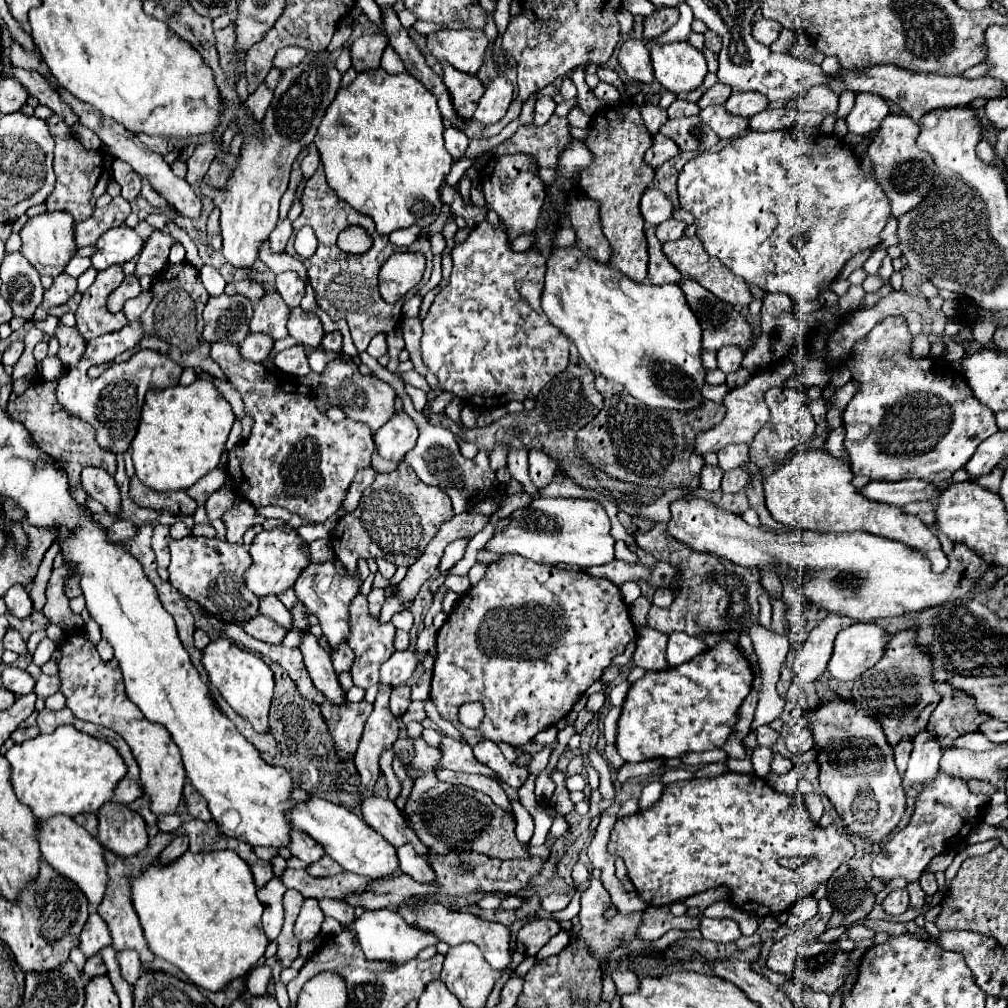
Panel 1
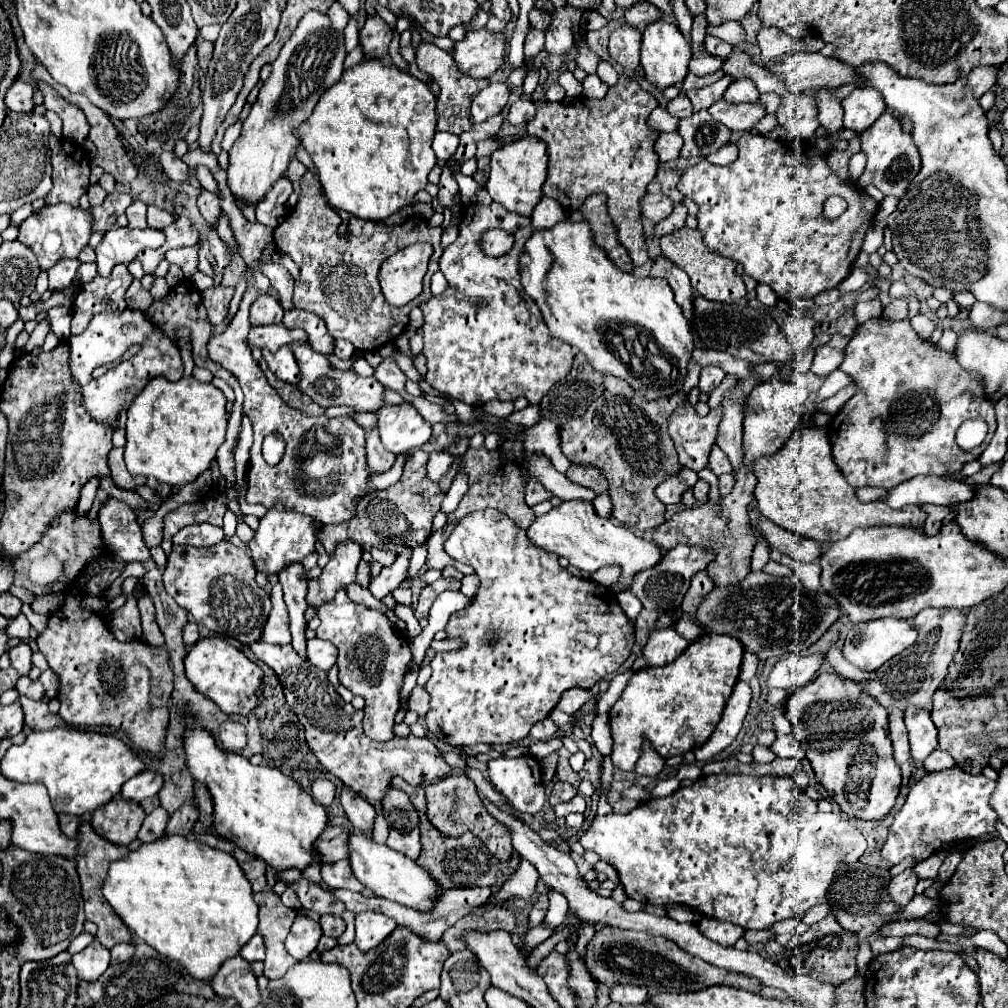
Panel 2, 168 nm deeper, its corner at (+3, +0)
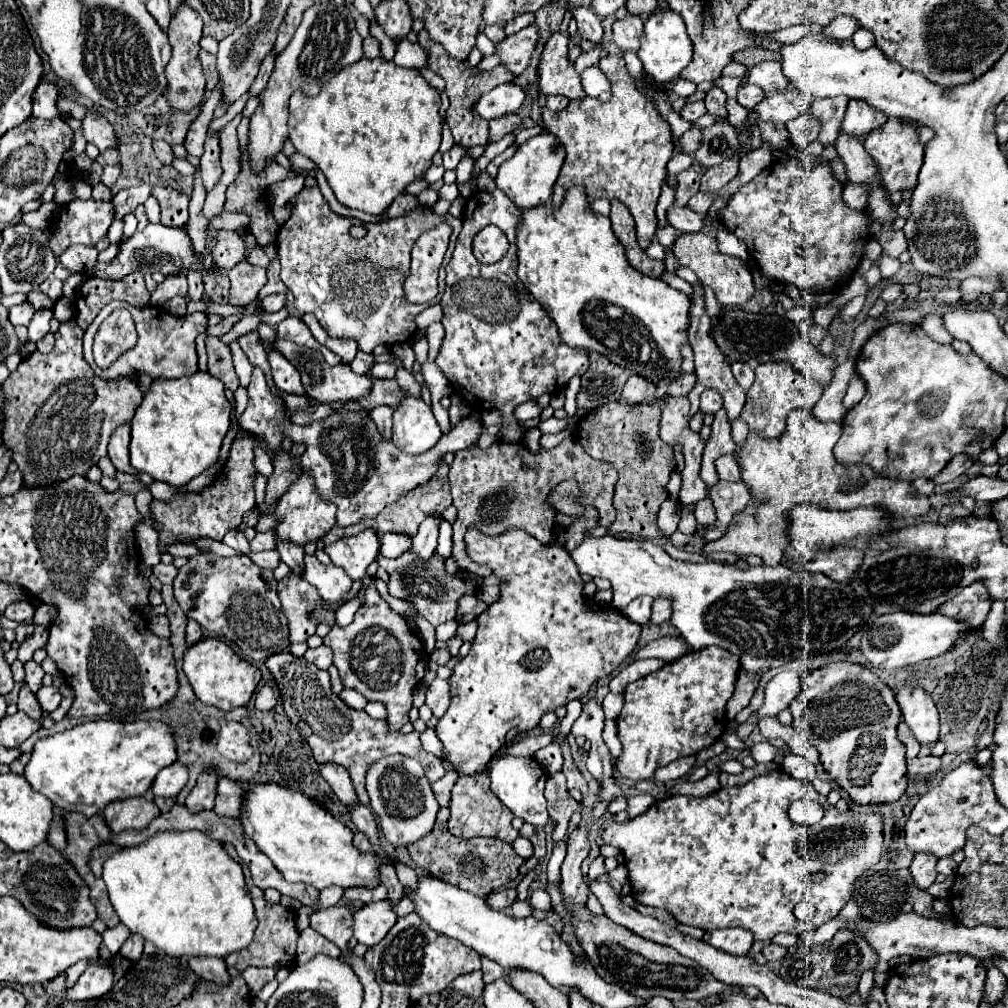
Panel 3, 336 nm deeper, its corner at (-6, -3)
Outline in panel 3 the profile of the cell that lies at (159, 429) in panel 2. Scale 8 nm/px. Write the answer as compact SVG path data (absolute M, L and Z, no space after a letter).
M196 372L186 378L158 378L152 382L144 394L136 414L132 418L132 442L130 442L130 462L138 472L150 474L154 480L166 482L170 486L184 486L192 478L206 472L220 458L222 440L230 428L230 402L226 398L224 384L210 376L208 372Z

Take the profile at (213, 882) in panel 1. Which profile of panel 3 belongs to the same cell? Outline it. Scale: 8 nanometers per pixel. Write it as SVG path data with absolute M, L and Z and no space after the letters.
M162 832L148 840L148 844L124 848L104 862L102 880L106 882L110 902L120 922L126 924L132 934L140 934L144 940L154 942L156 948L168 956L226 958L246 948L258 926L240 864L224 852L220 842L202 832Z

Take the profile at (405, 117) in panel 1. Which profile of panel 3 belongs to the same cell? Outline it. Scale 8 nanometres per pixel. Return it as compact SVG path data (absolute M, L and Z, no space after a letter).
M362 58L358 60L356 64L350 64L348 68L342 68L340 74L336 74L324 88L322 92L316 96L316 98L306 98L304 94L300 92L294 92L292 98L290 98L290 120L288 120L288 132L290 132L290 140L292 144L296 146L296 150L304 156L308 156L310 160L316 162L316 166L324 172L334 196L338 198L338 202L342 202L346 208L354 208L354 210L362 210L366 214L372 214L372 216L382 216L390 204L394 202L396 196L404 194L406 188L414 182L414 180L422 180L426 170L432 166L432 156L438 152L440 148L440 134L442 134L442 126L440 126L440 92L430 86L418 70L410 70L410 68L400 68L396 66L392 60L384 60L384 58L374 58L374 60L368 60L368 58Z

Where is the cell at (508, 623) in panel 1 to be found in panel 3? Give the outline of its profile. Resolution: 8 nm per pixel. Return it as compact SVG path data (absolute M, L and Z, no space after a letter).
M470 526L464 540L466 554L476 564L492 568L494 576L500 578L500 600L476 616L476 638L468 656L460 658L452 668L452 676L448 678L450 708L440 718L436 734L444 744L444 760L462 774L476 774L486 770L490 758L506 744L510 730L524 734L536 728L546 712L554 712L570 700L584 698L592 684L610 676L634 652L642 626L630 622L616 608L590 604L582 592L584 580L562 546L540 544L534 536L518 528L492 536Z

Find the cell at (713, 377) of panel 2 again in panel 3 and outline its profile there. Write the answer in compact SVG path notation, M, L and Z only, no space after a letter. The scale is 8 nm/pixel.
M706 388L700 396L700 410L704 414L714 414L716 410L722 408L722 396L714 388Z

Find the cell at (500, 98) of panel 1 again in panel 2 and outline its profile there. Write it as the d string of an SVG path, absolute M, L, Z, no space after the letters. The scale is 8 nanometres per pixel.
M489 83L471 103L471 119L483 123L485 119L501 113L509 101L509 87L505 83Z

